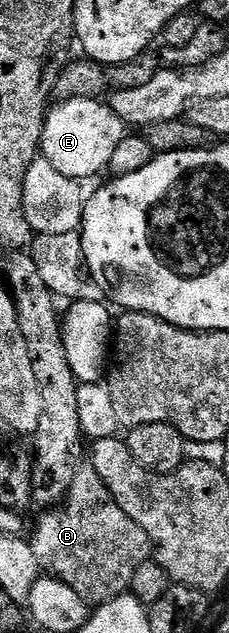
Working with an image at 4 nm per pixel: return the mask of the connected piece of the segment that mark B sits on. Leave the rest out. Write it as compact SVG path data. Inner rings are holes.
M79 467L64 503L43 512L46 513L39 518L34 533L29 533L28 536L38 567L47 577L54 577L70 586L89 606L107 604L123 595L129 589L132 574L136 574L140 562L151 559L152 545L148 534L140 530L140 526L136 526L136 522L132 522L132 518L128 518L124 510L120 510L108 486L104 486L100 474L96 474L94 468Z

